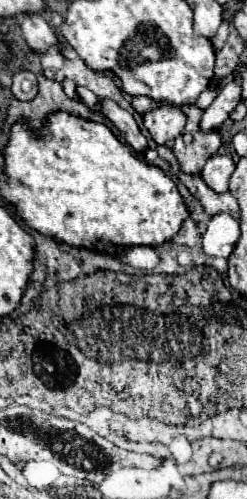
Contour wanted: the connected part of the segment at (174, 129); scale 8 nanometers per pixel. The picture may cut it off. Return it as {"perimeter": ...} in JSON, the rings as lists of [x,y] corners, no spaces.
{"perimeter":[[[162,101],[160,107],[144,113],[144,127],[150,131],[152,139],[158,145],[172,141],[178,133],[182,133],[186,123],[186,115],[178,105]]]}

